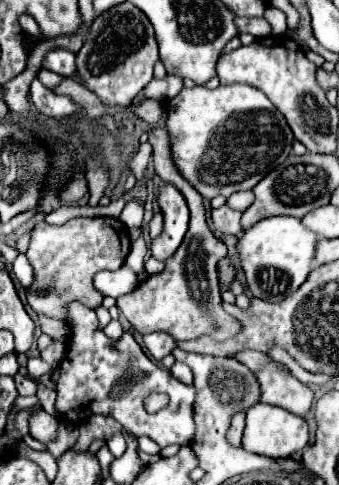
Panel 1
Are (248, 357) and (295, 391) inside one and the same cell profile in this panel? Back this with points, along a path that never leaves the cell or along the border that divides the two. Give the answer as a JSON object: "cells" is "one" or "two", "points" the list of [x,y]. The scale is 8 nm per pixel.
{"cells":"two","points":[[254,373],[266,361],[270,361],[270,359]]}

